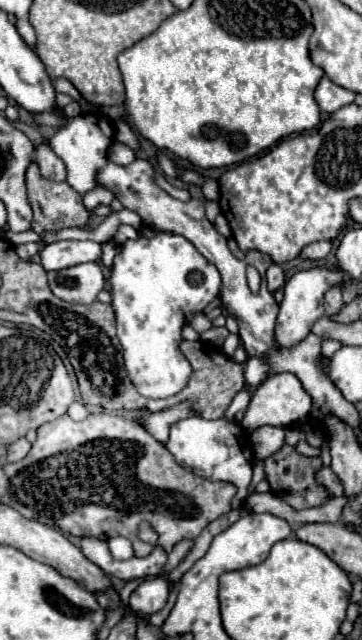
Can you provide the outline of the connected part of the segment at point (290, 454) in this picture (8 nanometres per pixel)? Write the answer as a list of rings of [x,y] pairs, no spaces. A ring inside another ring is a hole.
[[[284,444],[276,454],[272,454],[270,458],[264,460],[264,466],[266,466],[266,474],[268,474],[268,482],[270,482],[270,488],[272,492],[282,498],[284,502],[288,502],[292,508],[296,510],[302,510],[302,508],[312,508],[312,506],[320,506],[324,500],[328,500],[326,496],[326,488],[322,488],[318,482],[316,482],[316,470],[322,466],[320,458],[306,458],[306,456],[300,456],[294,446],[288,446]]]

